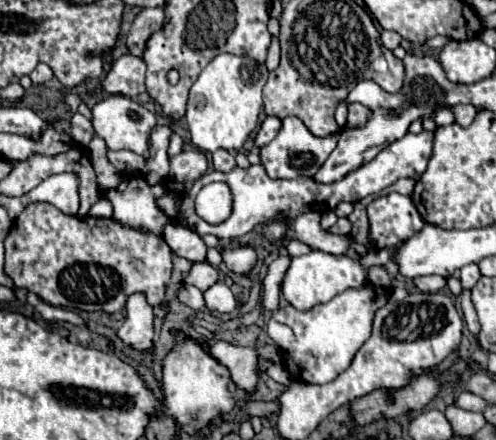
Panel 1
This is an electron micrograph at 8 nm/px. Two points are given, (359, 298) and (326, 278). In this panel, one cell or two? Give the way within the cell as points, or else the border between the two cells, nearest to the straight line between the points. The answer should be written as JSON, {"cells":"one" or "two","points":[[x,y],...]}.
{"cells":"two","points":[[304,311],[309,311],[312,307],[316,307],[316,305],[327,303],[336,295],[340,295],[340,293],[348,289],[361,289],[369,282]]}

